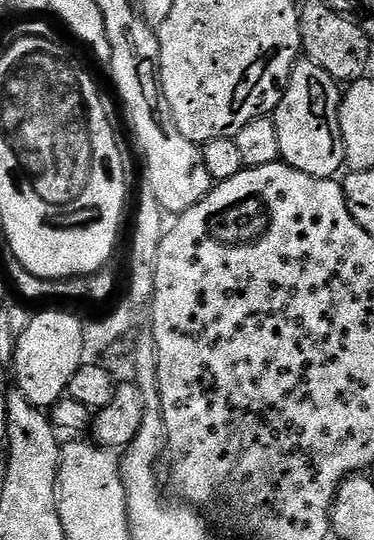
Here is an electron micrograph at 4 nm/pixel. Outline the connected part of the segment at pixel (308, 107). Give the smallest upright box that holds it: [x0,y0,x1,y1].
[274,59,345,178]

